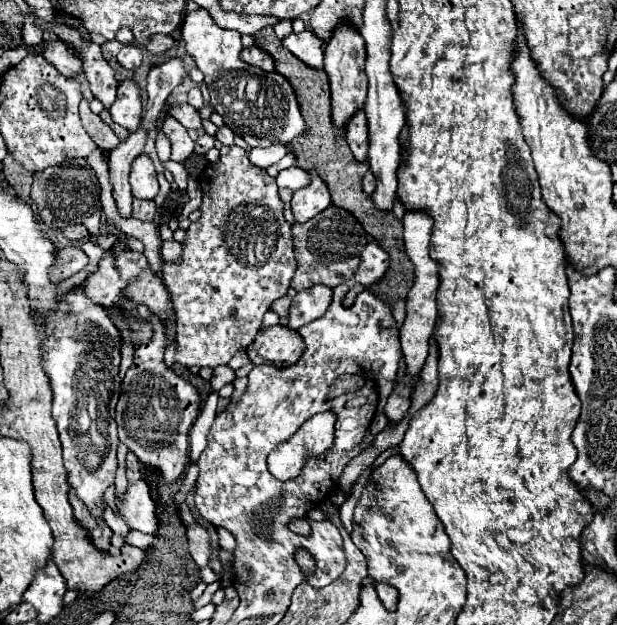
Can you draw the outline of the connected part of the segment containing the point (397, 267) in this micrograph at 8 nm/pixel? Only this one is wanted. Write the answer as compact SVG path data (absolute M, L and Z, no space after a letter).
M273 28L259 30L255 34L255 44L259 48L267 50L275 58L277 72L283 74L293 84L297 100L299 100L299 108L303 112L303 118L307 120L307 132L301 138L295 138L291 142L291 150L297 156L295 164L303 170L315 168L319 172L319 176L329 184L333 204L339 206L339 208L349 210L363 224L367 234L371 234L377 240L377 244L391 258L387 274L383 276L383 280L371 284L371 292L375 292L375 294L409 294L411 284L413 284L413 278L411 278L413 262L409 260L409 256L405 252L403 224L401 224L399 218L395 218L393 212L383 212L383 210L375 208L375 204L371 200L371 194L363 192L361 180L363 180L363 174L369 170L369 162L363 160L363 164L359 164L359 160L355 160L351 156L351 148L347 148L345 130L337 128L331 120L331 92L329 92L327 74L323 70L309 68L297 56L291 56L291 52L287 52L287 48L283 48L281 40L275 36Z

